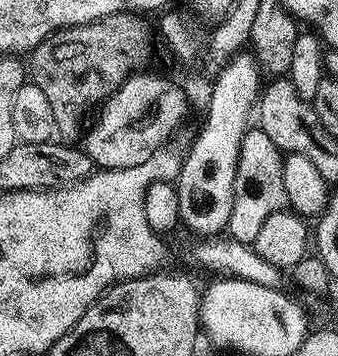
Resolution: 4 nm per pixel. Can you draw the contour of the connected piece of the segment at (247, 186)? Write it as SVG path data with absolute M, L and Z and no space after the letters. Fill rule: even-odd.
M258 125L252 126L245 133L239 149L239 160L233 181L233 213L229 213L226 234L242 243L254 244L257 233L261 233L261 225L273 213L287 207L285 197L285 180L281 177L281 169L285 155Z

